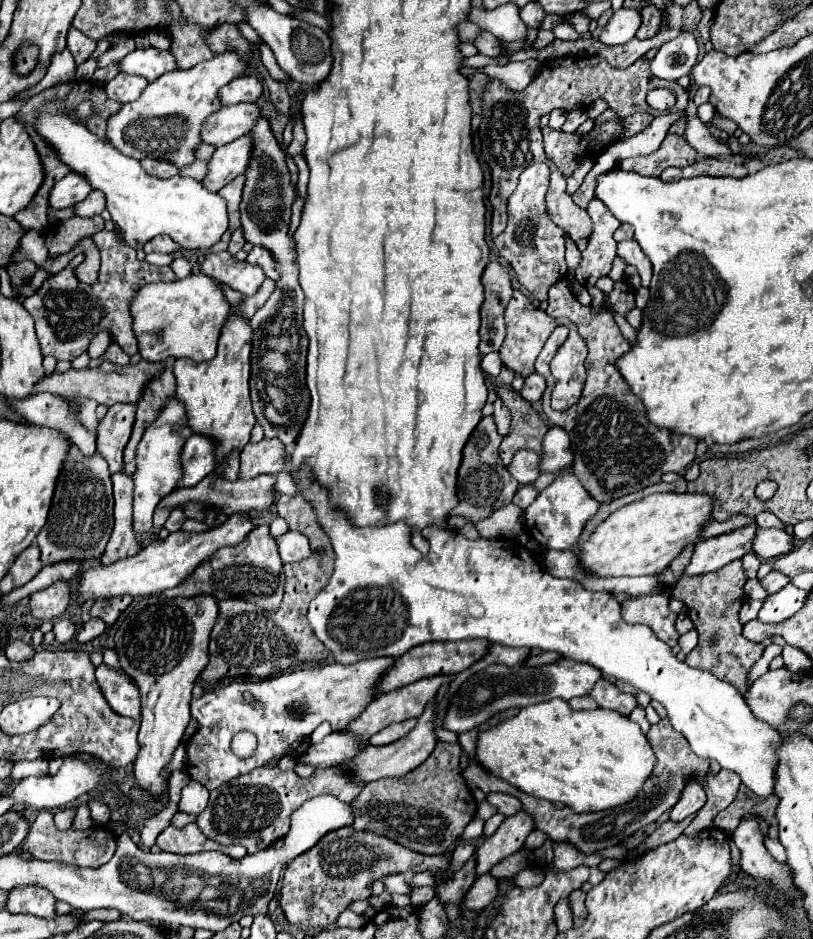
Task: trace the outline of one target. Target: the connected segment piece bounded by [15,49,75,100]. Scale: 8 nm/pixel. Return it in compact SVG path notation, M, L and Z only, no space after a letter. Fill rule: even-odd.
M63 49L61 53L57 51L51 57L51 65L47 69L47 75L34 87L18 94L15 100L28 99L41 93L43 89L49 89L53 85L67 83L67 81L73 81L73 79L75 79L75 61L73 61L73 55L69 53L69 49Z

